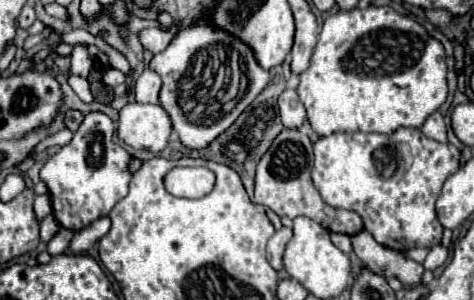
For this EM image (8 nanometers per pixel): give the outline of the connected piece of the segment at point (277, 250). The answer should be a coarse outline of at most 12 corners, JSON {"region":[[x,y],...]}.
{"region":[[282,227],[268,241],[268,261],[282,269],[282,255],[292,229]]}

